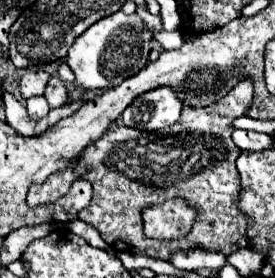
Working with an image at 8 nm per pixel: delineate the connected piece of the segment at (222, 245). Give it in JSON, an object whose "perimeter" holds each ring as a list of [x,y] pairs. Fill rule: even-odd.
{"perimeter":[[[243,76],[221,100],[203,108],[185,106],[179,122],[167,130],[145,132],[119,124],[115,130],[105,132],[103,138],[83,150],[79,166],[59,170],[43,184],[31,184],[27,206],[37,208],[53,204],[65,196],[74,180],[87,178],[93,186],[93,200],[85,210],[81,210],[79,218],[99,230],[101,238],[121,252],[171,260],[175,252],[187,248],[203,248],[227,256],[239,248],[251,248],[251,240],[247,236],[249,218],[239,208],[241,182],[235,160],[239,158],[241,148],[231,140],[235,130],[233,120],[245,116],[251,104],[253,78]],[[65,172],[67,176],[63,176]],[[167,198],[185,198],[195,206],[203,206],[203,218],[195,222],[195,230],[191,230],[187,238],[155,242],[143,234],[141,208]]]}

